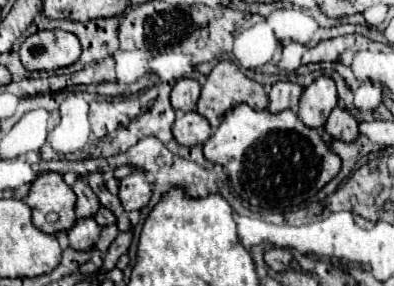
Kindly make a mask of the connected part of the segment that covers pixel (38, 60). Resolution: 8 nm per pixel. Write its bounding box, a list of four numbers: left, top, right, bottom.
[19,29,81,71]

